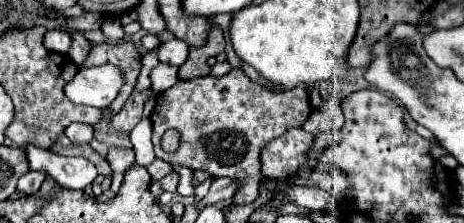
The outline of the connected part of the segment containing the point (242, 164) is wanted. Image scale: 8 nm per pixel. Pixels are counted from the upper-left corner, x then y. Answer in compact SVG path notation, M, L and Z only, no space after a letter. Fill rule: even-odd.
M230 70L228 74L216 78L216 76L202 76L194 80L178 80L172 88L158 94L158 104L150 116L152 120L152 142L156 158L166 160L170 164L186 166L190 170L204 170L214 178L236 178L240 182L240 190L236 190L232 202L238 206L250 204L258 198L258 184L262 180L260 174L260 160L258 154L264 148L266 142L270 142L276 136L282 136L288 128L302 126L304 120L310 116L312 106L308 100L308 92L304 88L292 88L286 92L272 92L258 82L250 80L242 70ZM168 128L178 128L182 134L180 150L174 154L168 154L160 146L160 138Z

